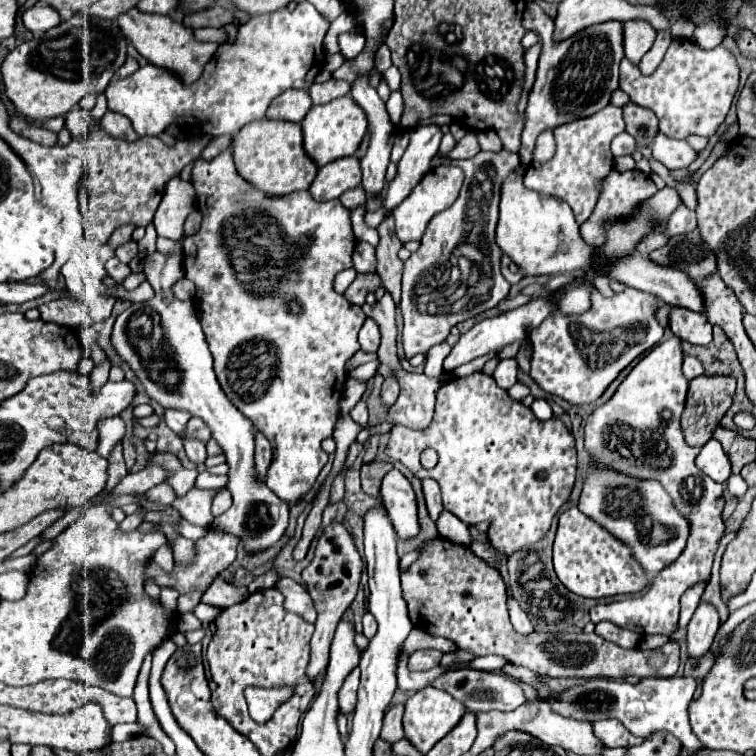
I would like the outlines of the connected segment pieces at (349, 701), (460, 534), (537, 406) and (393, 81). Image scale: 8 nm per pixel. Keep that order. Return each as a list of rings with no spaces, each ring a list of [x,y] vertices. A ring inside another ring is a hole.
[[[354,669],[354,671],[346,677],[346,681],[344,681],[344,685],[342,685],[340,693],[338,693],[338,699],[340,699],[340,711],[342,711],[342,713],[352,713],[352,711],[354,711],[354,707],[356,707],[358,681],[360,681],[360,671]]]
[[[444,511],[444,513],[440,515],[436,527],[438,527],[438,533],[440,533],[444,539],[448,539],[448,541],[452,541],[452,543],[458,543],[458,545],[462,545],[462,547],[470,547],[472,535],[470,535],[468,525],[464,525],[464,523],[462,523],[456,515],[452,515],[450,511]]]
[[[535,399],[530,408],[540,421],[547,421],[553,417],[551,407],[544,399]]]
[[[392,65],[388,71],[384,71],[382,77],[384,77],[384,81],[388,83],[390,91],[398,91],[398,89],[400,89],[400,71],[398,71],[394,65]]]

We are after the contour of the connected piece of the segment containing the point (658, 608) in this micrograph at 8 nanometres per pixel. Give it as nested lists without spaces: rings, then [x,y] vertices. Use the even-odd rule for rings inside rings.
[[[672,337],[656,345],[644,359],[638,361],[638,365],[630,371],[630,375],[622,381],[622,385],[614,393],[614,397],[588,417],[584,427],[586,433],[584,443],[590,457],[632,477],[660,481],[674,499],[678,511],[690,519],[690,539],[684,553],[654,577],[650,591],[646,595],[592,607],[590,611],[592,623],[598,623],[594,633],[624,649],[634,649],[640,641],[642,631],[644,635],[670,637],[678,629],[680,597],[690,585],[710,575],[714,553],[724,533],[724,523],[720,517],[726,503],[724,489],[720,483],[712,481],[708,475],[698,471],[694,459],[700,453],[700,449],[690,447],[684,441],[680,427],[680,417],[688,393],[688,379],[684,379],[682,375],[682,359],[684,359],[682,341],[678,337]],[[626,427],[632,429],[632,433],[626,435]]]

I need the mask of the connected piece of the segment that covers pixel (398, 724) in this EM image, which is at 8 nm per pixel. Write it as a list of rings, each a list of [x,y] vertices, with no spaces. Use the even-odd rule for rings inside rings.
[[[394,705],[386,711],[384,715],[384,725],[382,725],[382,733],[380,739],[388,741],[388,743],[396,743],[400,739],[404,739],[404,729],[402,729],[402,715],[404,715],[404,705]]]

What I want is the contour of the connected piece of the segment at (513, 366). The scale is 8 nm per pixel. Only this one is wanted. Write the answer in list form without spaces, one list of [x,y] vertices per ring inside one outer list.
[[[504,359],[502,361],[502,371],[498,371],[498,375],[492,375],[496,379],[496,385],[504,387],[504,389],[510,389],[516,383],[516,369],[518,369],[516,359]]]

